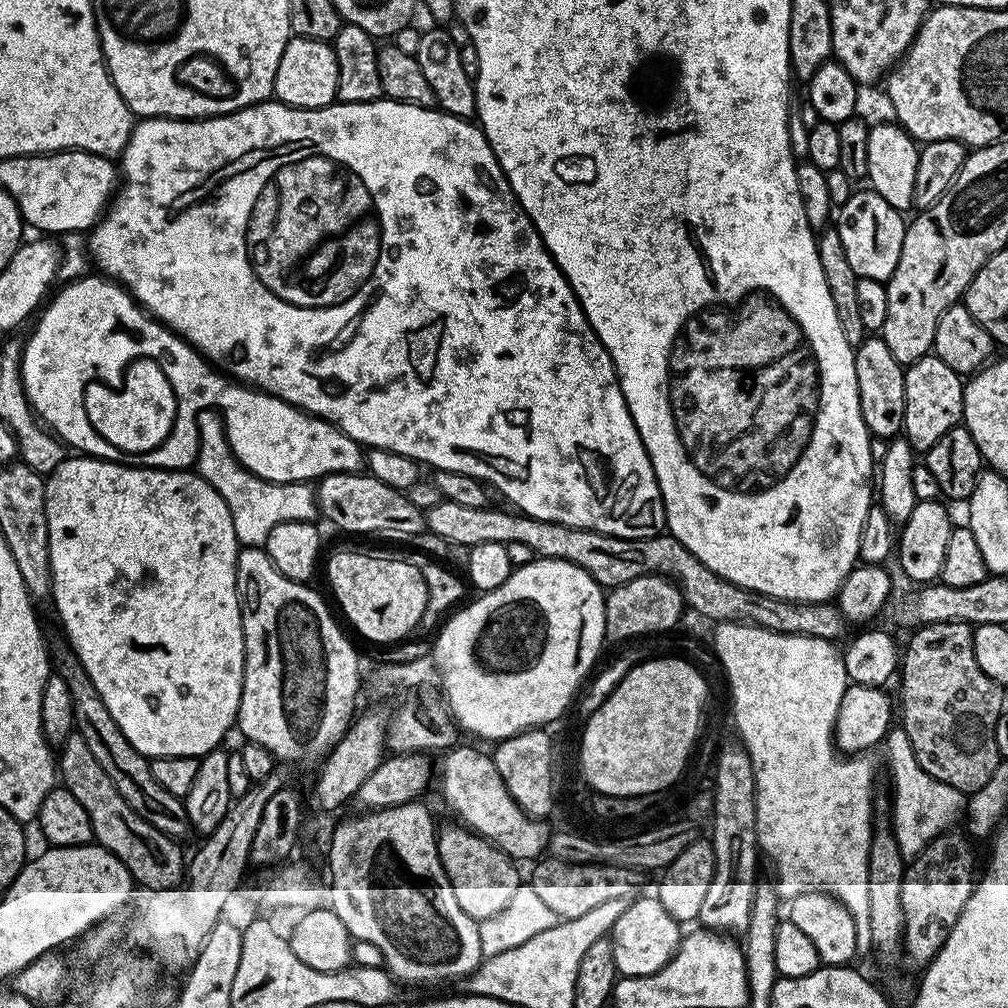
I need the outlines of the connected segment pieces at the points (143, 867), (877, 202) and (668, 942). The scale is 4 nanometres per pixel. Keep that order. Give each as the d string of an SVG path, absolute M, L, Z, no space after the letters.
M73 732L68 735L61 744L58 752L58 776L62 786L72 794L74 798L86 809L86 814L90 817L92 837L100 847L110 850L126 866L133 881L147 891L164 890L176 888L183 883L186 876L186 858L182 856L181 845L172 839L171 836L164 835L160 830L154 829L150 823L146 822L136 811L126 802L122 794L118 793L114 782L107 777L105 770L94 759L94 754L87 749L86 742L82 736Z
M871 190L853 191L852 197L845 204L839 205L834 227L842 238L846 258L857 277L874 278L885 282L892 277L902 254L906 227L904 219L898 210L894 210L894 206L890 206L890 202L886 202L886 198Z
M652 895L635 900L628 903L622 918L614 922L610 933L614 962L620 976L645 976L662 970L662 966L670 962L682 939L681 921L674 919L668 913L666 906L662 906L659 898Z

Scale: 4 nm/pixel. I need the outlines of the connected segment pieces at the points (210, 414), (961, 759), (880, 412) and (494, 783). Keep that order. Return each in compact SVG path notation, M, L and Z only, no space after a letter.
M202 411L196 421L200 445L195 471L207 484L214 486L214 490L226 502L234 522L234 534L241 545L259 548L266 542L274 526L282 522L312 522L317 519L316 490L311 483L279 484L258 478L236 461L219 411Z
M938 622L915 629L909 635L912 637L908 640L908 648L906 644L903 649L898 669L898 684L900 680L904 687L904 713L901 716L899 713L898 720L906 738L910 738L918 766L922 766L926 774L938 778L938 782L946 782L946 786L954 786L965 794L982 790L1002 763L998 742L994 742L994 726L998 726L1000 713L1006 708L1005 689L995 684L982 671L982 666L978 666L978 658L974 658L973 631L973 625L962 622Z
M872 334L855 349L856 373L858 374L858 398L862 406L862 418L869 433L876 438L896 438L904 427L906 410L905 365L890 354L890 346L879 335Z
M463 746L449 748L443 756L444 761L438 764L440 792L444 795L445 806L460 819L457 821L501 848L513 861L535 861L547 849L550 828L544 825L543 819L523 812L510 798L498 770L495 769L493 757L488 752L479 752L476 748Z

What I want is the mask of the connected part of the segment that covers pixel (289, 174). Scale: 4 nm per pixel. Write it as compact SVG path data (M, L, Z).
M269 98L263 104L240 108L237 112L228 113L227 116L206 116L199 120L172 120L169 116L141 119L132 129L128 144L119 157L118 168L122 173L122 183L86 240L91 263L95 267L97 264L100 267L97 269L109 280L123 284L144 311L151 312L161 324L172 329L176 335L184 337L209 364L227 374L233 381L249 385L261 392L268 392L272 396L282 398L287 404L302 409L303 412L327 420L329 424L358 441L361 446L367 446L369 449L394 450L398 454L406 454L421 465L429 464L432 470L466 474L485 485L493 484L510 503L517 504L512 506L519 509L523 515L533 516L535 520L549 520L562 526L585 528L607 536L631 540L645 540L665 531L664 499L656 481L654 466L624 401L620 379L616 376L616 367L612 364L612 355L605 350L603 342L590 326L574 290L568 285L567 278L560 273L559 266L552 261L547 246L532 225L532 219L518 202L494 150L488 144L488 139L471 119L451 116L450 113L437 110L435 107L399 104L398 101L387 98L371 100L365 104L333 102L325 108L292 108L288 104L281 104L275 98Z

